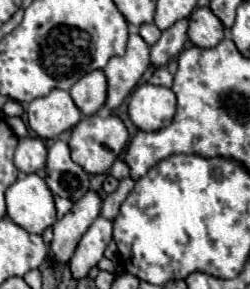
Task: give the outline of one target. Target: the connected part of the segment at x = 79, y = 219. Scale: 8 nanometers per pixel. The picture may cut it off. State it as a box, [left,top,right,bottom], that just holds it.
[49,190,101,264]

